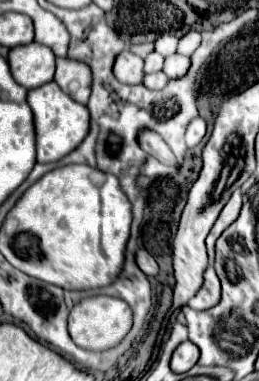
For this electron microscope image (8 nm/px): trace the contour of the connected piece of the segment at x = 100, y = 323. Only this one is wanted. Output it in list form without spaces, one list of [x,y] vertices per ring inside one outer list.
[[[92,295],[78,301],[68,315],[68,333],[72,341],[78,347],[90,351],[104,351],[118,345],[126,337],[130,327],[132,327],[132,311],[126,305],[126,301],[108,295]]]

